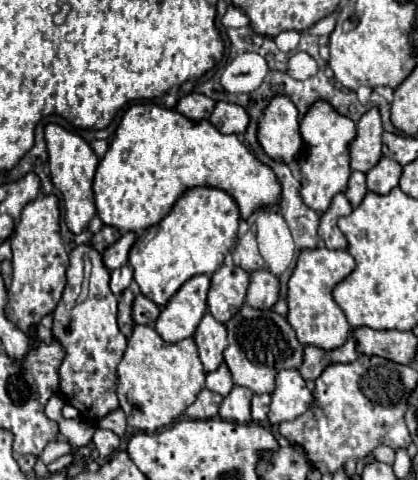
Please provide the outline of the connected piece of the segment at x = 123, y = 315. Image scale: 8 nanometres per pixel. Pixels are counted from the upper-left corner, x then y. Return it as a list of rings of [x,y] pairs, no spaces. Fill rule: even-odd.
[[[128,288],[128,290],[122,292],[122,296],[118,298],[118,326],[120,326],[120,330],[122,330],[122,334],[124,334],[126,338],[132,334],[132,328],[134,328],[132,302],[134,302],[134,292]]]

